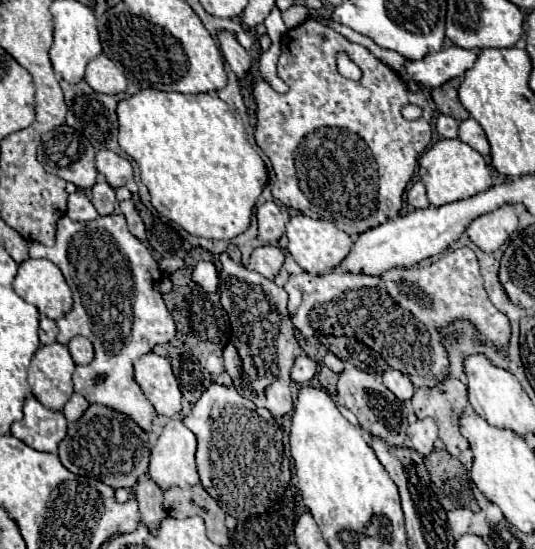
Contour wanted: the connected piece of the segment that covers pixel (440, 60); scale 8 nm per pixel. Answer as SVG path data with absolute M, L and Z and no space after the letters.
M459 46L443 48L421 60L405 60L403 76L419 86L439 88L451 78L463 76L475 62L477 54Z

